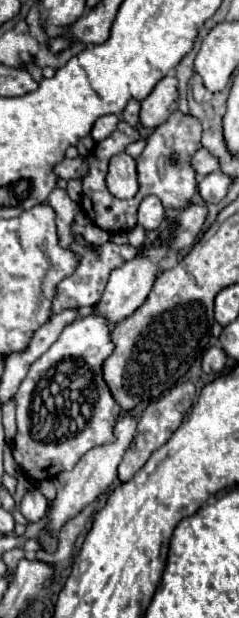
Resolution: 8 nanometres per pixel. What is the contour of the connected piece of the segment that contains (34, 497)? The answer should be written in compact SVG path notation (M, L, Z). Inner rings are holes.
M31 488L23 494L19 510L29 522L39 522L39 518L47 512L47 498L41 494L39 488Z

